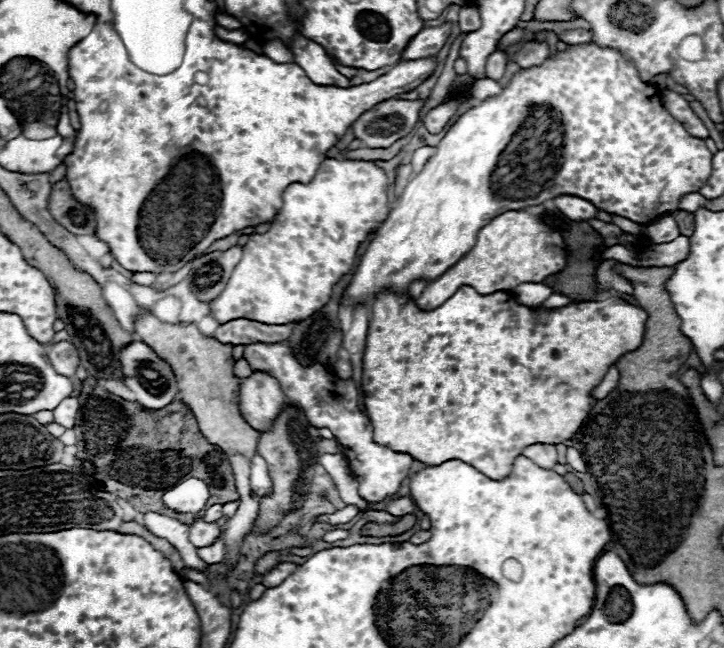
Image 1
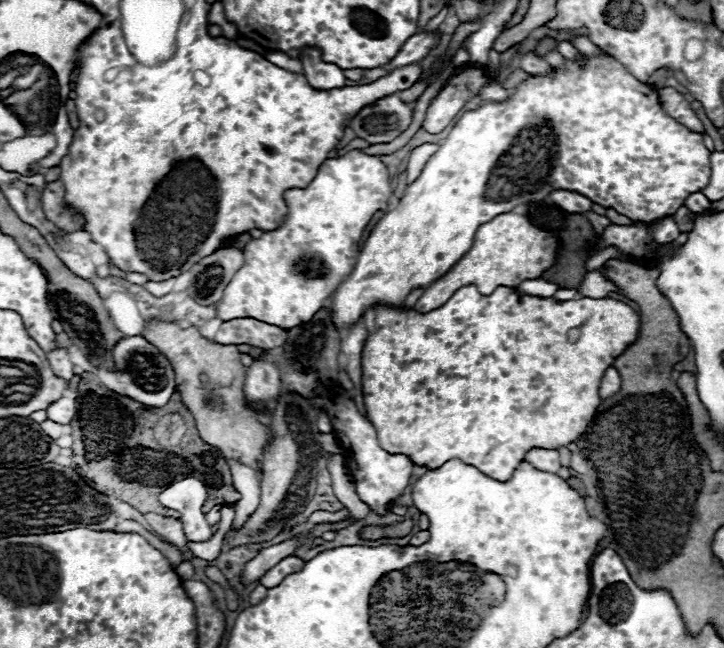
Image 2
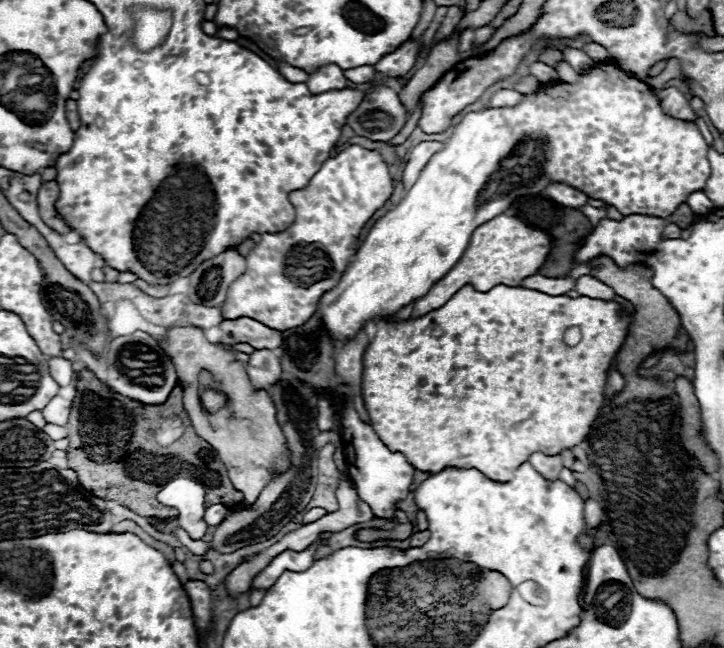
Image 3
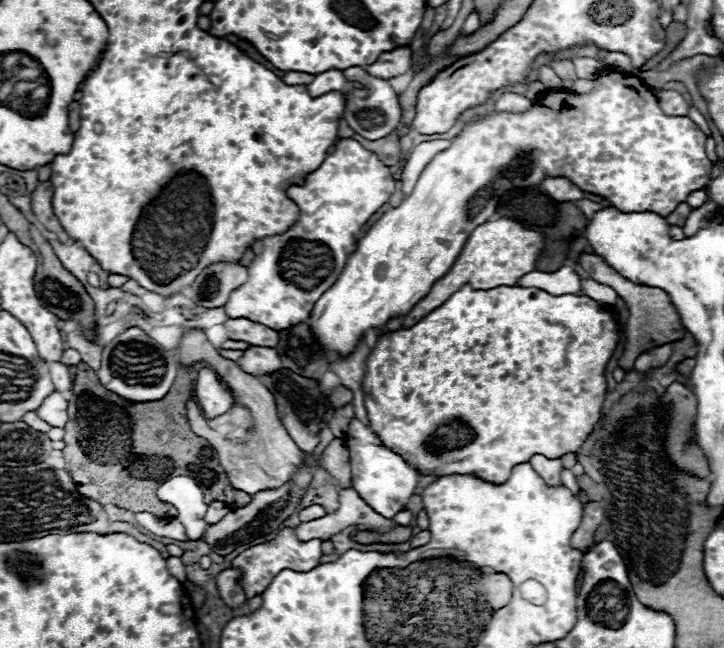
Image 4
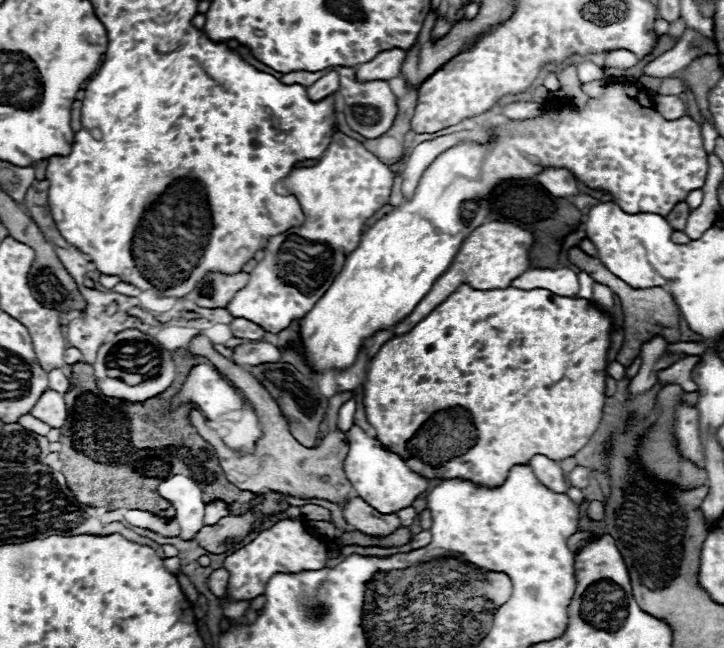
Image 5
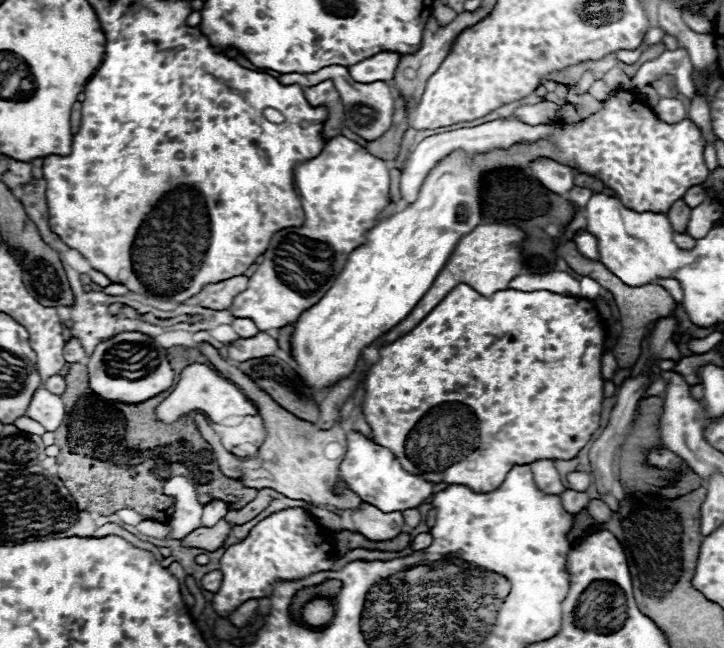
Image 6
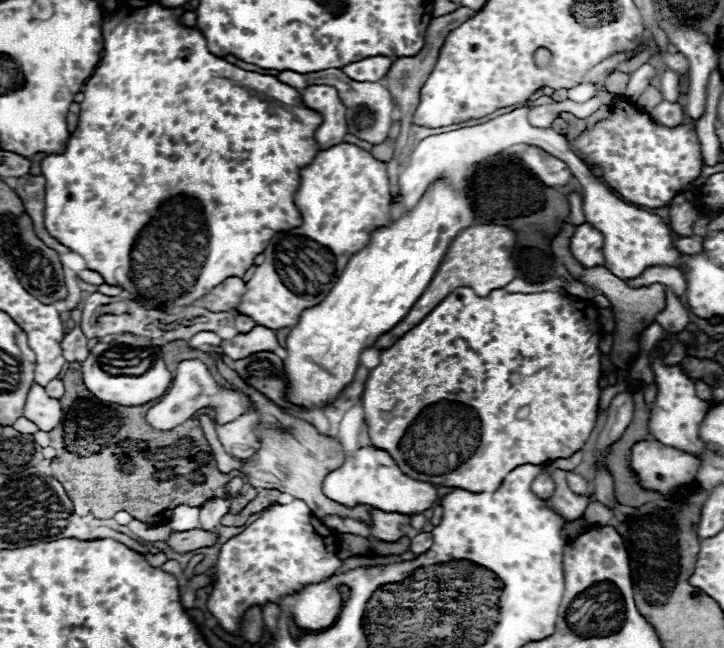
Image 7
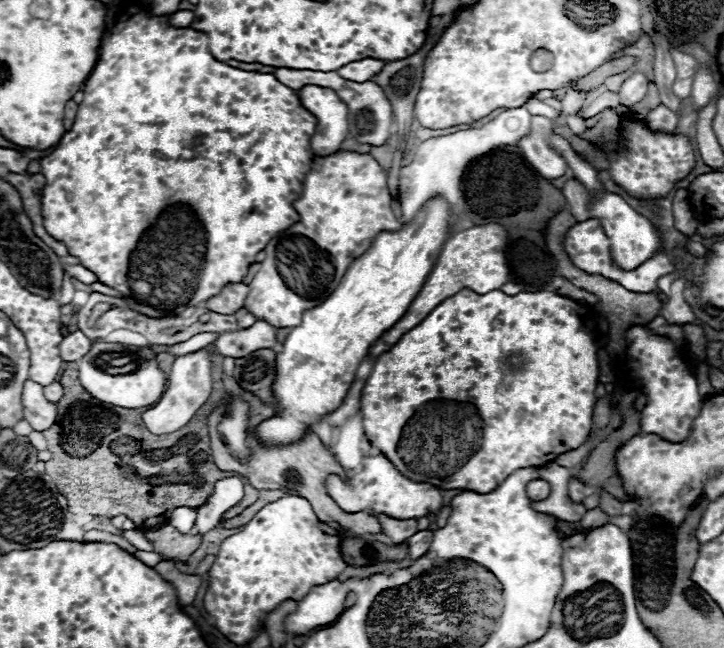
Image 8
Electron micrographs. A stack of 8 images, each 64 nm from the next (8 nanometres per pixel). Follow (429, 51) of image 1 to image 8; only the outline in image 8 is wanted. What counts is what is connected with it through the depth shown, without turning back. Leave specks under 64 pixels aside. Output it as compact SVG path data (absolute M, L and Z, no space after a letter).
M366 58L360 62L350 62L342 68L338 68L336 72L344 78L344 80L358 80L358 82L366 82L372 80L380 70L382 70L382 60L374 60L374 58Z

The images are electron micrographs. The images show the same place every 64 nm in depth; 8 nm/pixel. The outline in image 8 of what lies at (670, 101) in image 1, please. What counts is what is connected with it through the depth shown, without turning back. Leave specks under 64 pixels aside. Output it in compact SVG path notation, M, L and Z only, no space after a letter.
M660 104L658 108L654 108L648 116L646 116L646 124L650 130L664 130L664 132L672 132L676 128L678 116L666 108L664 104Z

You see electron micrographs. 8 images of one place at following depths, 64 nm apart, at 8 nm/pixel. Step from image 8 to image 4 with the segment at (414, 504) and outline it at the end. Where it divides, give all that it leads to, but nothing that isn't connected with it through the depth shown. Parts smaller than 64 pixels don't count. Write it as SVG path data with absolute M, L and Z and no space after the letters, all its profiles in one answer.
M356 418L350 422L350 432L346 432L346 440L350 442L350 470L352 470L352 488L360 494L360 498L374 508L384 518L392 518L396 512L404 510L410 496L418 486L418 472L406 464L406 460L388 450L376 434L370 432L368 426L358 422Z

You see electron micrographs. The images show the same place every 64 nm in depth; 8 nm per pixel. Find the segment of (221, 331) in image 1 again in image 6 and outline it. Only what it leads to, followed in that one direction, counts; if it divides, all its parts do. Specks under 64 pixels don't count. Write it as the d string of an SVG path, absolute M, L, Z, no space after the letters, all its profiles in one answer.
M236 318L236 320L232 322L232 326L234 326L234 330L236 330L236 334L238 334L240 338L254 336L254 332L258 332L256 324L254 324L250 318Z

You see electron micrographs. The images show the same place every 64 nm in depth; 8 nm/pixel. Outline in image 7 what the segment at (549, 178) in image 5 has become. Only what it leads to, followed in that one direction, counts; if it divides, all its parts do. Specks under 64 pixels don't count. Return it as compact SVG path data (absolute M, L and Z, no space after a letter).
M526 144L524 154L522 154L522 160L524 160L524 164L526 164L544 184L564 186L564 184L572 178L572 172L568 170L568 166L566 166L560 158L556 158L556 156L548 154L548 152L544 152L544 150L538 148L538 146Z

